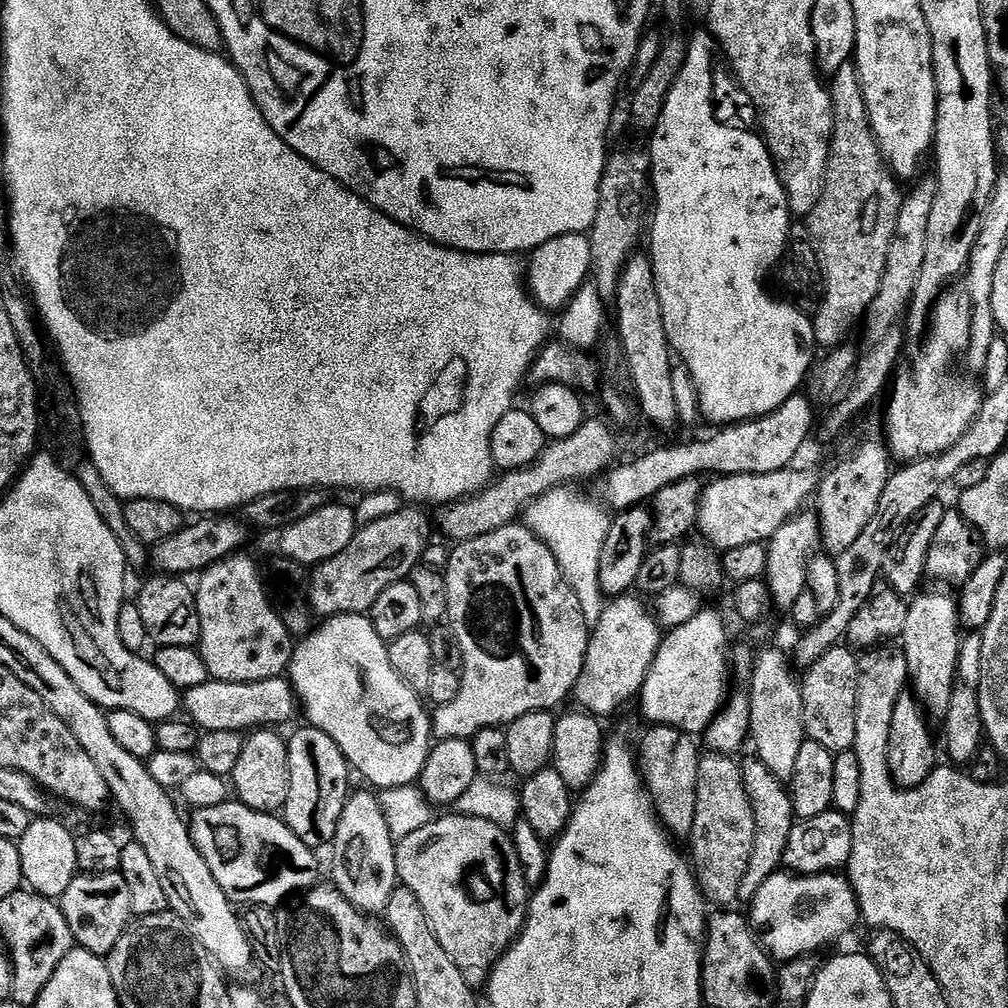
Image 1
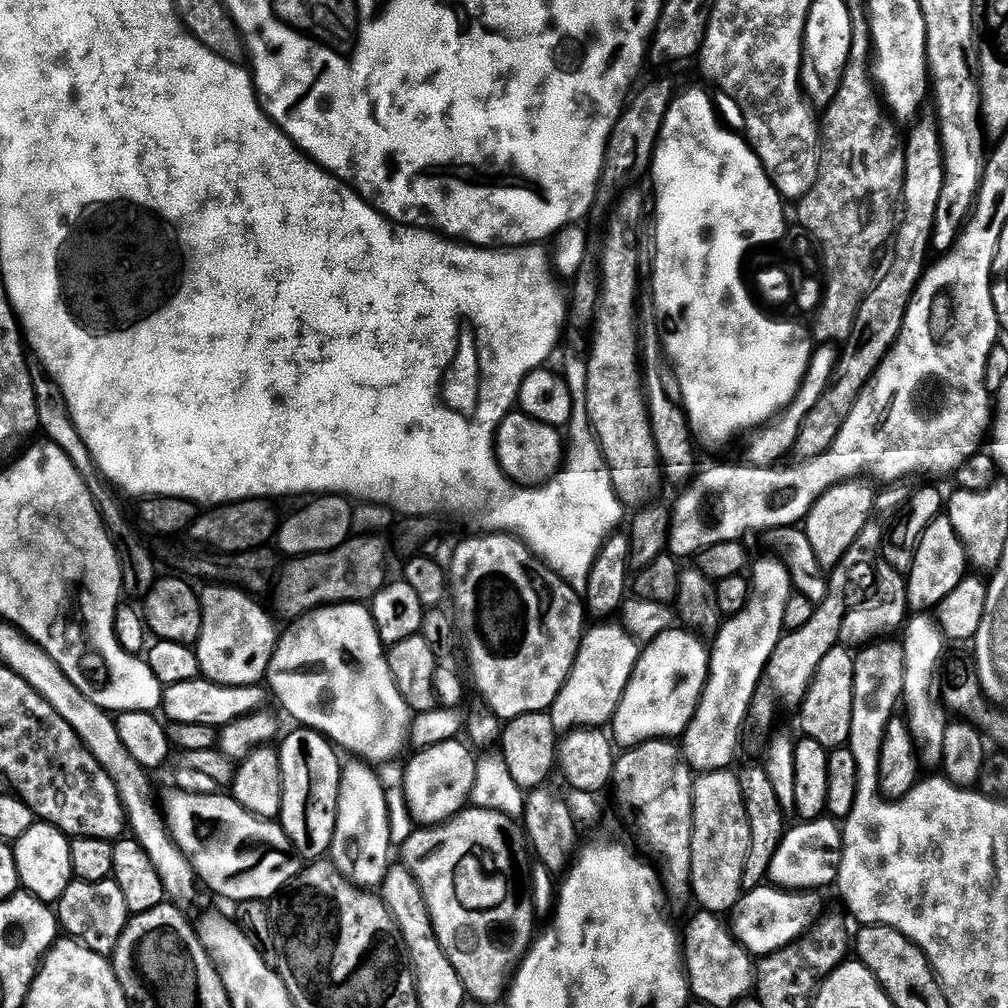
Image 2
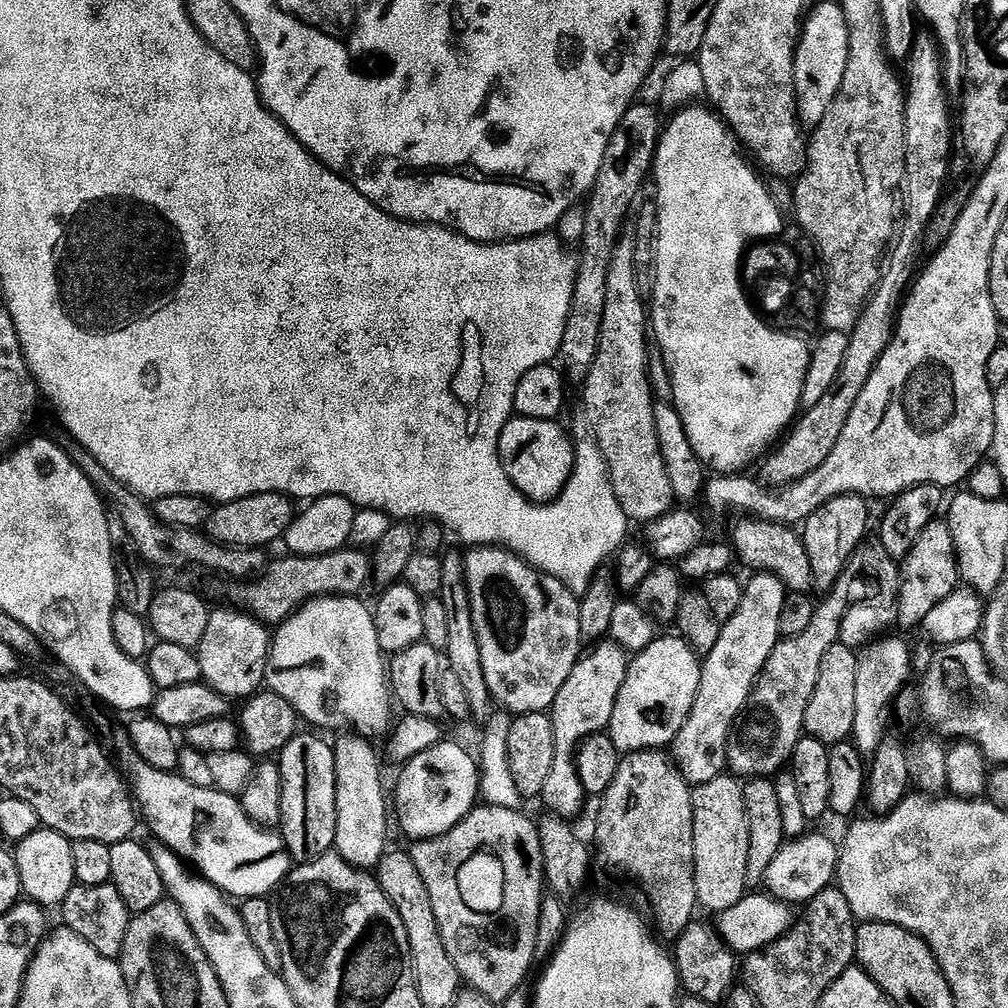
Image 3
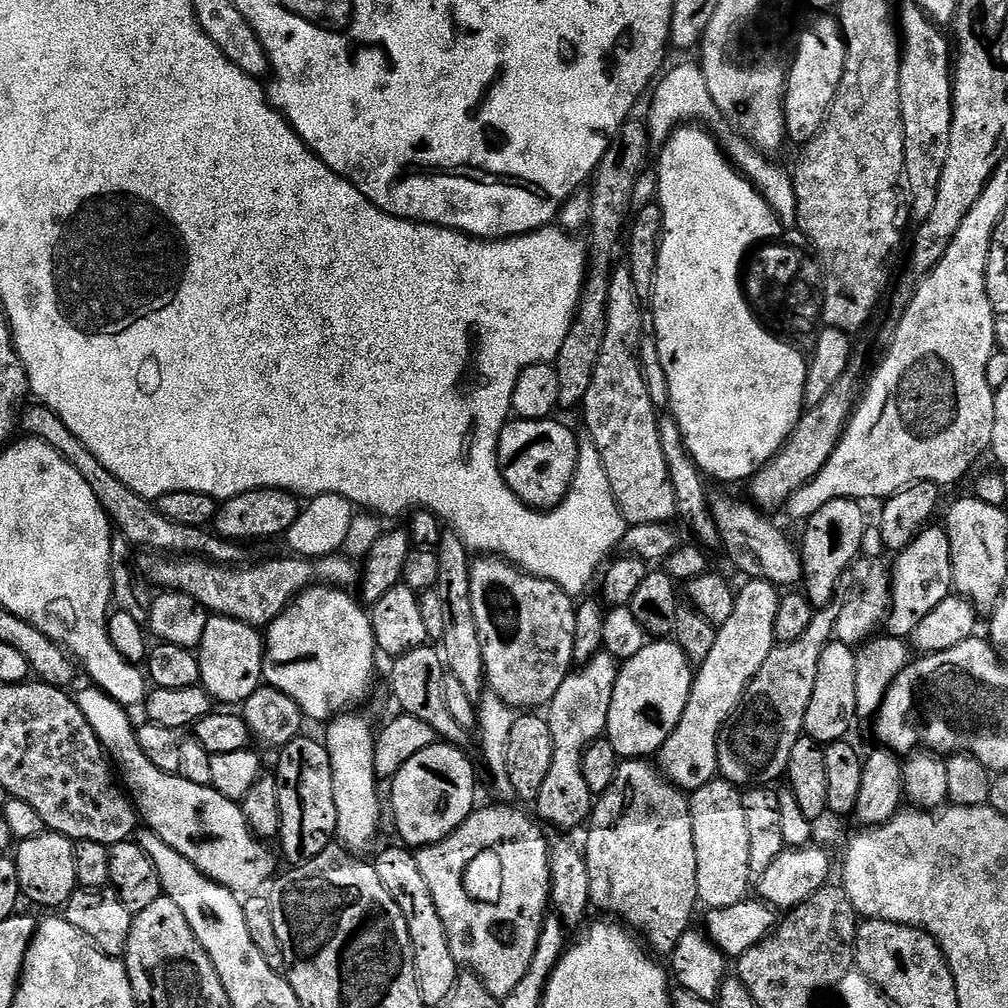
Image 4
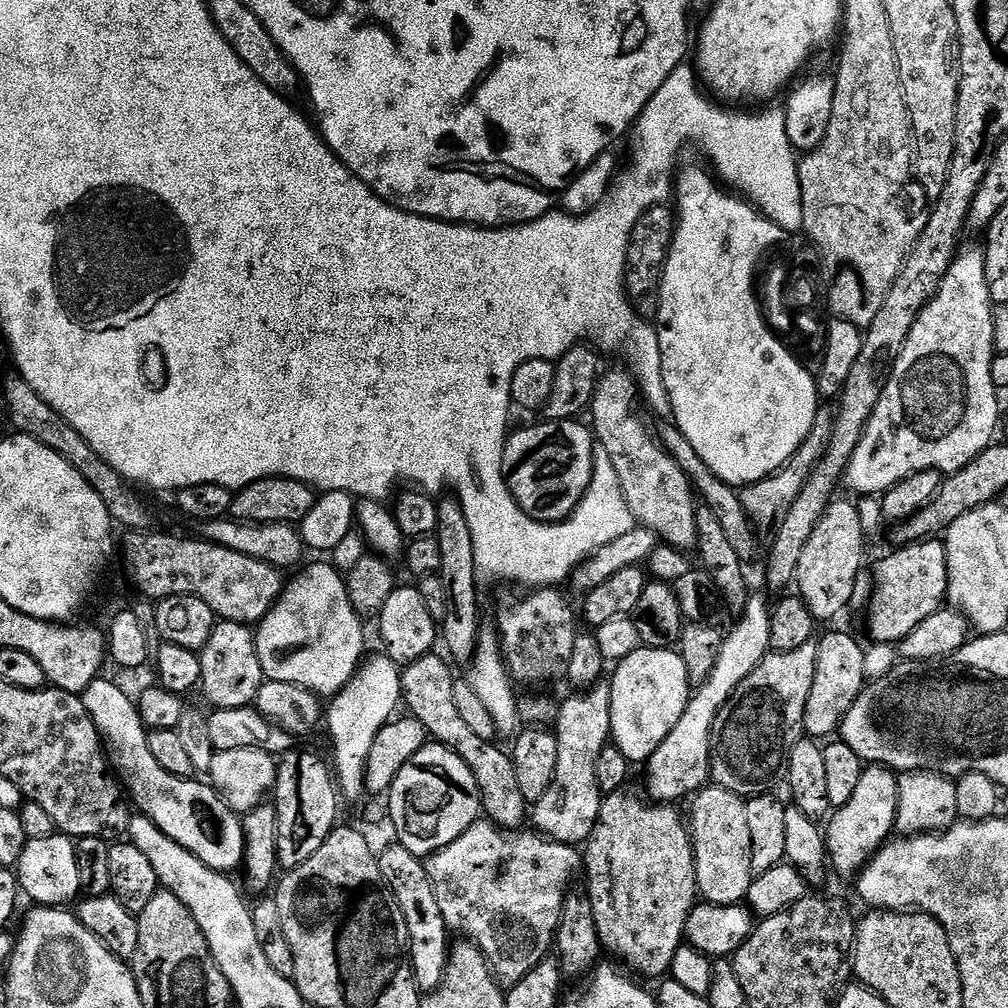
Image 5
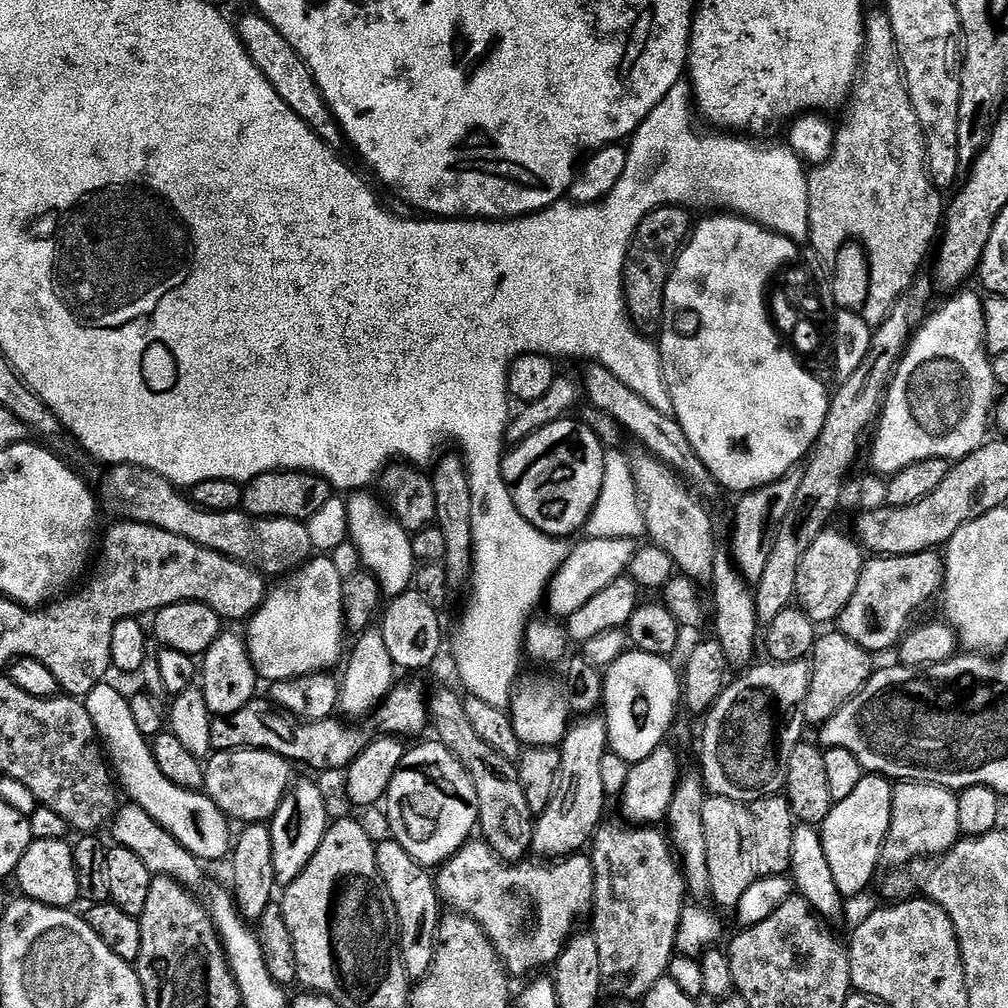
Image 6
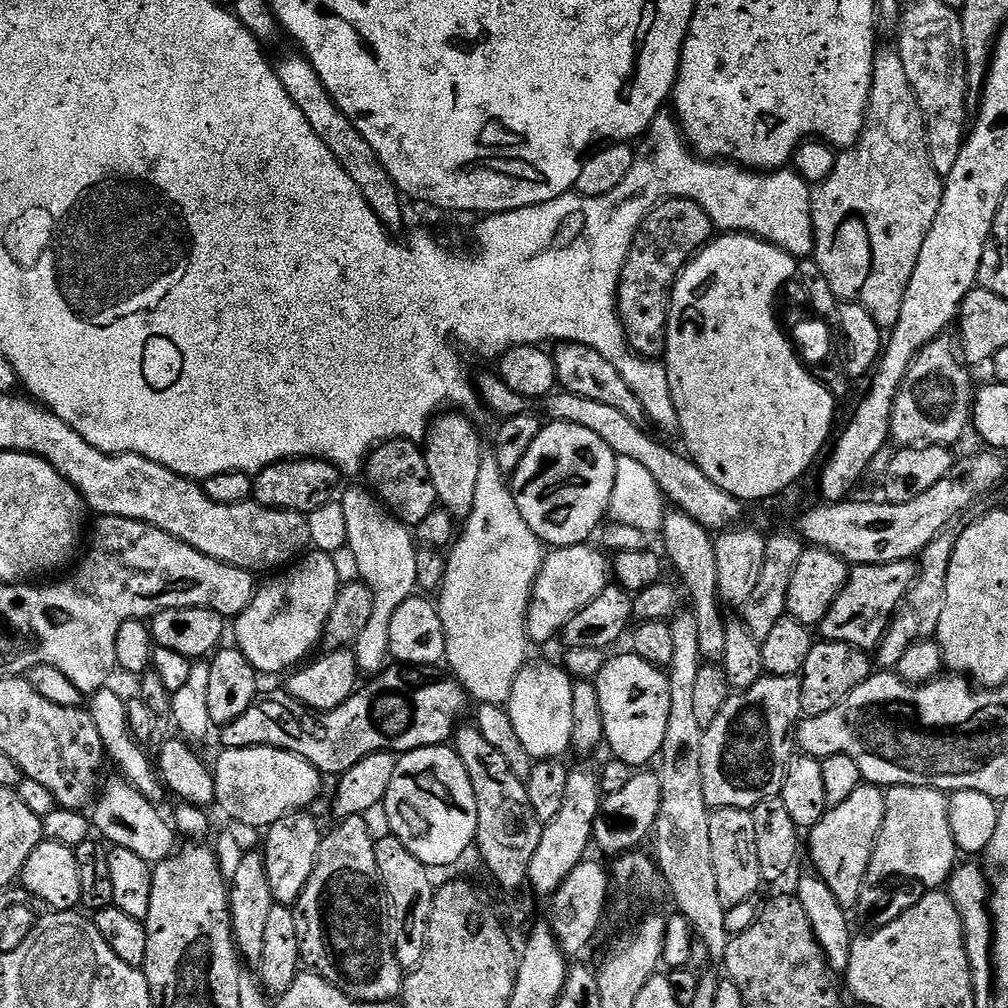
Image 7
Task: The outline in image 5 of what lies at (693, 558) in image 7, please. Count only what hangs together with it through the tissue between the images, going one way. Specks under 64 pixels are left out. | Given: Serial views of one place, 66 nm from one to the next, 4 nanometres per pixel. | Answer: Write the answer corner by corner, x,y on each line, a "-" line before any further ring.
605,371
601,375
596,381
596,393
590,401
590,428
595,443
610,454
622,494
633,512
635,523
650,529
671,548
695,549
697,503
694,501
694,489
678,462
670,458
670,454
653,433
652,436
648,433
643,418
636,413
636,400
638,385
631,371

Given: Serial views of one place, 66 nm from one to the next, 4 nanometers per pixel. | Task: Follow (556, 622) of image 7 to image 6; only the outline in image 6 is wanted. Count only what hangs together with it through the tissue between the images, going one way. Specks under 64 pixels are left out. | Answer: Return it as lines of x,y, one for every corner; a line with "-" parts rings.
584,538
577,548
573,547
568,553
568,557
562,562
562,566
548,583
546,589
546,605
553,617
567,618
574,614
574,610
594,594
598,594
605,586
610,586
619,576
625,575
632,567
632,560
636,557
638,544
635,539
614,539
614,538

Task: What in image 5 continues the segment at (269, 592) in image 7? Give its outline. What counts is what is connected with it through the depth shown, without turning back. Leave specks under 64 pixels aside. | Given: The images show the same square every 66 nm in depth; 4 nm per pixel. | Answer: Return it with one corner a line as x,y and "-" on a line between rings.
331,563
303,568
285,583
284,593
255,629
258,662
267,679
300,684
321,698
331,698
348,685
362,663
362,617
350,606
344,576

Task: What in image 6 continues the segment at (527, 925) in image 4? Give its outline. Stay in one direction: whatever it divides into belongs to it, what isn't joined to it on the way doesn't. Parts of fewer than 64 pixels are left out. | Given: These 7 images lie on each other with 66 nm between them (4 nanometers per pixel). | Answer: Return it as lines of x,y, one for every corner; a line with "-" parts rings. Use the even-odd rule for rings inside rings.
472,838
463,848
457,850
449,860
439,865
435,873
436,891
440,893
441,901
448,904
449,909
455,910
461,916
469,916
472,920
484,927
484,932
496,947
496,953
500,961
508,969
509,977
524,976
543,964
555,965
563,950
565,941
573,935
576,927
576,919
579,916
587,917
592,910
594,898
594,866
591,855
573,854
563,857
559,862
536,862
540,864
528,864
529,862
505,862
489,844
483,839
-
516,892
525,896
532,903
532,912
536,915
536,925
529,936
516,936

